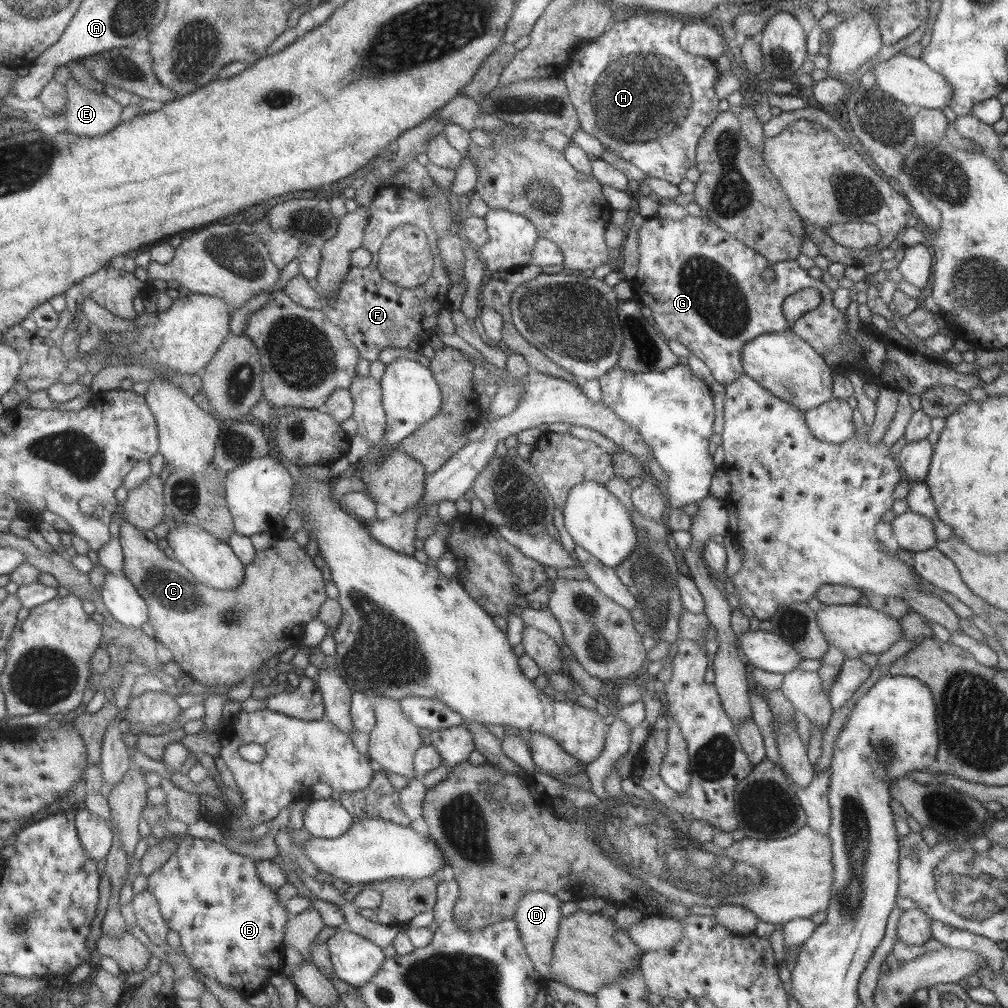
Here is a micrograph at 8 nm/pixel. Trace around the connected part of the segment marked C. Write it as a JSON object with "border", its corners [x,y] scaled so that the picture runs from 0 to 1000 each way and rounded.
{"border":[[[118,515],[118,532],[116,535],[119,538],[123,554],[121,567],[125,570],[126,575],[128,575],[128,577],[135,583],[138,591],[140,591],[146,599],[148,615],[145,617],[152,624],[153,633],[160,637],[164,643],[169,645],[172,657],[176,657],[176,661],[180,663],[184,671],[188,672],[192,676],[195,675],[195,677],[200,680],[223,681],[226,685],[228,682],[237,679],[243,671],[247,671],[247,669],[254,667],[254,665],[260,665],[261,659],[263,659],[264,655],[277,650],[281,645],[287,643],[287,641],[298,637],[302,621],[305,617],[313,613],[318,598],[323,594],[322,584],[320,584],[322,581],[320,571],[318,571],[318,567],[313,563],[313,561],[311,561],[311,548],[308,545],[297,543],[289,533],[285,535],[275,535],[268,543],[254,546],[248,559],[242,561],[241,575],[234,582],[231,582],[230,584],[214,584],[195,577],[195,574],[179,558],[168,555],[166,552],[162,551],[162,547],[159,546],[155,540],[150,539],[145,535],[141,527],[139,527],[134,521],[127,519],[124,515]]]}

